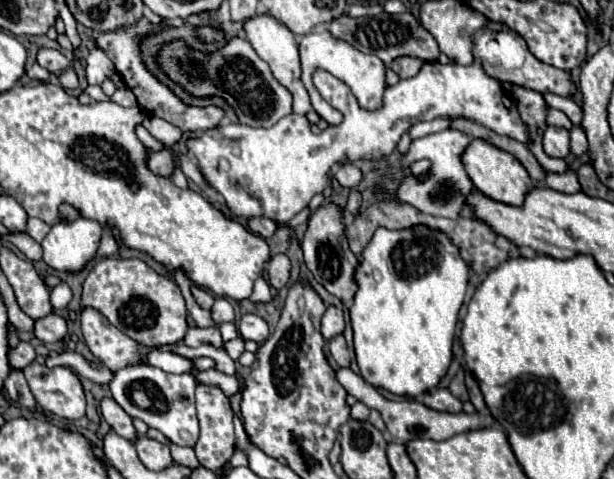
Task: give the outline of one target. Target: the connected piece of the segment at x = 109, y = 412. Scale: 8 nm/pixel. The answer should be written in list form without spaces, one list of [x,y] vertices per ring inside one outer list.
[[[103,398],[101,400],[101,414],[119,436],[123,436],[127,440],[137,438],[137,432],[133,428],[133,420],[129,418],[129,414],[113,398]]]

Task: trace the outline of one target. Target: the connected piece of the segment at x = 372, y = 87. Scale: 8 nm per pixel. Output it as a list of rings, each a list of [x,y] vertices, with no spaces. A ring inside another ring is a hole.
[[[313,30],[309,34],[305,34],[299,42],[299,52],[301,52],[301,68],[303,68],[303,86],[305,90],[309,92],[309,98],[311,98],[311,106],[313,110],[323,118],[327,120],[331,126],[335,124],[341,124],[341,112],[335,110],[331,104],[327,104],[323,100],[323,96],[317,92],[315,84],[313,84],[313,72],[315,70],[327,70],[331,72],[335,78],[339,78],[341,82],[345,82],[351,92],[355,94],[357,102],[367,108],[367,110],[375,110],[381,106],[381,100],[383,100],[383,92],[385,92],[385,64],[373,56],[373,54],[363,54],[359,50],[355,50],[353,46],[349,46],[347,42],[343,40],[337,40],[333,38],[327,30]]]

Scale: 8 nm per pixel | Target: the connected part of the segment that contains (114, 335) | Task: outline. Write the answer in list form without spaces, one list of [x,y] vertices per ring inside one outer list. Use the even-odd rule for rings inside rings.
[[[83,308],[81,330],[91,354],[109,370],[145,364],[147,354],[153,350],[127,338],[121,330],[111,326],[109,320],[93,308]]]

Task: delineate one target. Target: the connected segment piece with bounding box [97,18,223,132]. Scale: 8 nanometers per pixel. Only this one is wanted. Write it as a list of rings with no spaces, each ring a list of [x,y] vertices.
[[[141,18],[135,26],[123,26],[121,30],[117,32],[105,32],[105,34],[99,34],[97,36],[97,42],[101,48],[105,48],[107,56],[113,60],[115,64],[115,70],[121,74],[125,86],[129,86],[139,102],[139,106],[151,114],[151,116],[159,116],[163,120],[167,120],[169,124],[181,128],[183,132],[199,132],[199,130],[209,130],[209,128],[215,128],[219,124],[219,120],[223,118],[223,110],[221,108],[215,108],[215,106],[209,106],[209,108],[191,108],[191,106],[185,106],[179,98],[175,98],[175,94],[163,86],[143,64],[141,64],[141,58],[139,58],[139,50],[137,50],[137,44],[139,40],[157,30],[157,26],[149,24],[145,18]]]

